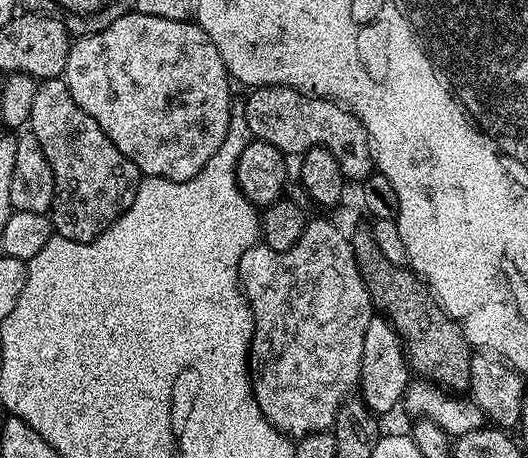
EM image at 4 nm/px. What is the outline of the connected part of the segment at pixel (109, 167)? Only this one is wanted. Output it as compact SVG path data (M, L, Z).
M65 77L47 78L39 85L36 101L32 104L32 116L28 123L29 133L40 140L40 148L44 148L44 156L48 156L48 164L54 173L54 205L52 207L52 230L59 238L67 238L73 242L91 242L104 233L136 200L136 192L140 175L136 164L130 158L125 158L116 148L112 140L72 100L72 92L68 92Z

